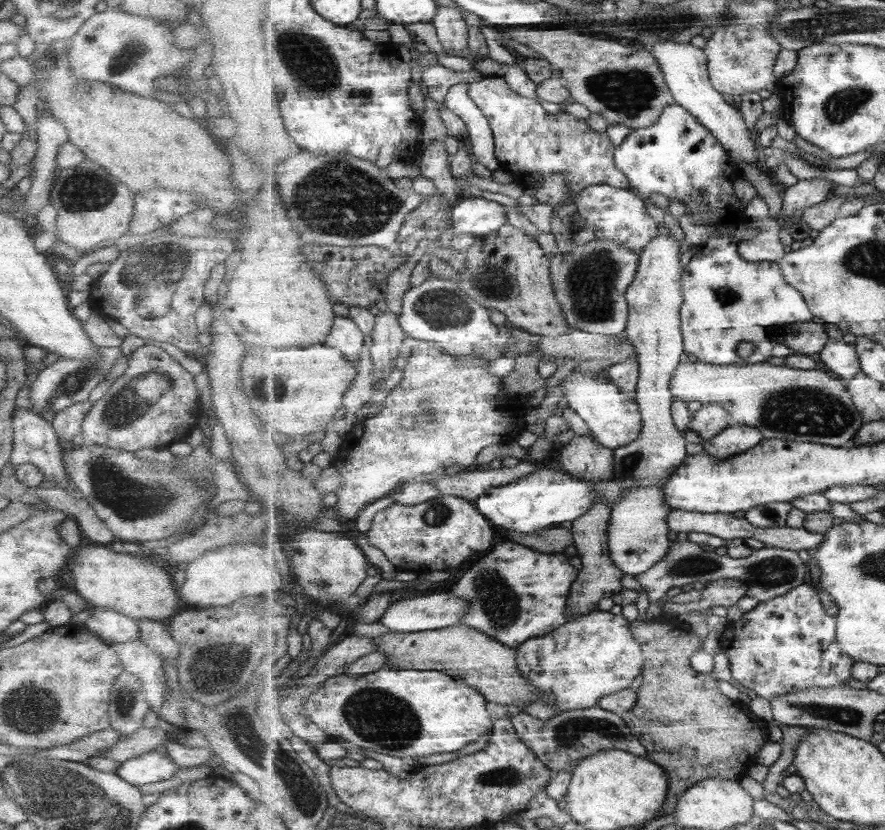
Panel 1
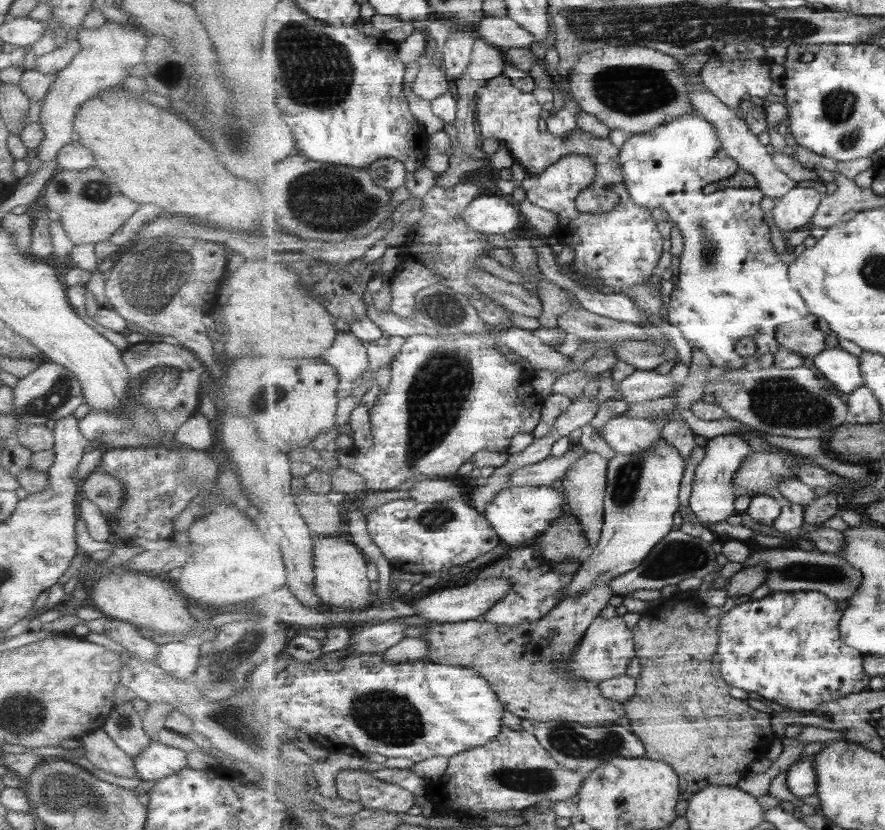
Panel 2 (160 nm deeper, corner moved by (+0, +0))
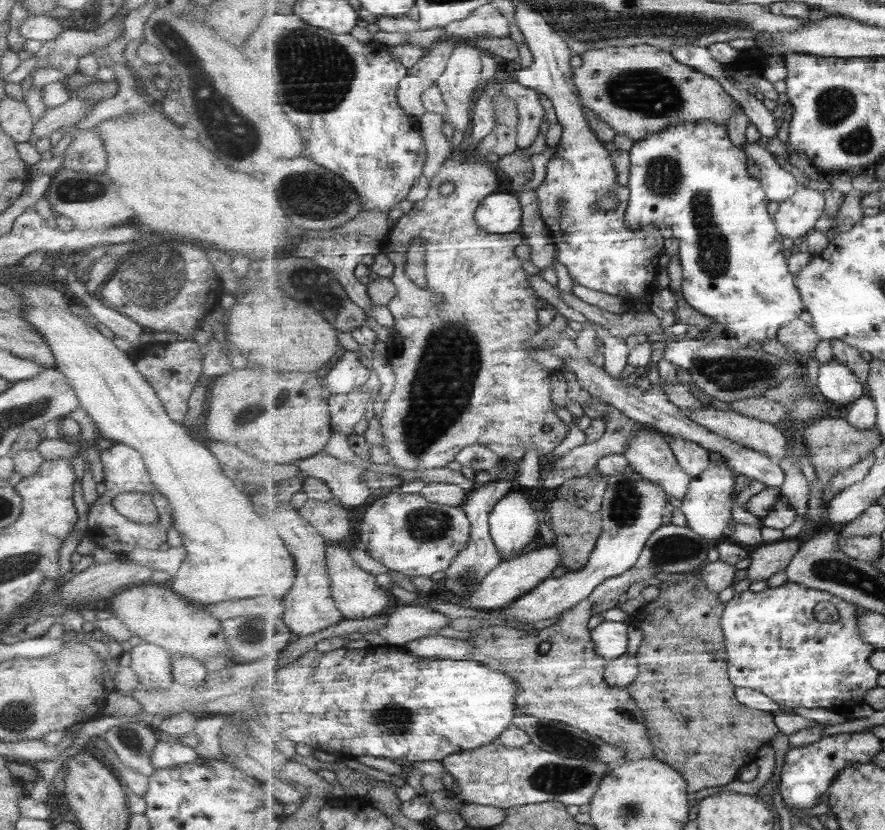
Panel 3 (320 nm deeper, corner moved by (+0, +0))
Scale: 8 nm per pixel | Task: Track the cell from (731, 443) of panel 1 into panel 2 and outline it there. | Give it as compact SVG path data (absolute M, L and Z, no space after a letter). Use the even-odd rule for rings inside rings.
M735 434L720 435L708 440L705 458L699 462L695 471L689 499L690 509L706 527L732 520L732 516L736 516L733 479L752 452L751 445Z

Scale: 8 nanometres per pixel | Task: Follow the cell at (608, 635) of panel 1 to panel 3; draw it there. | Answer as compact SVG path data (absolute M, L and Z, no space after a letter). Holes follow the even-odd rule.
M602 621L591 630L597 652L604 656L607 663L621 658L629 652L629 624L627 622Z

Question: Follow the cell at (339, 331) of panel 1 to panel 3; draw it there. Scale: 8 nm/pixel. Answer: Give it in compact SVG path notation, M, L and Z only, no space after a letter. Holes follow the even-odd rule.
M343 350L339 360L328 367L320 380L329 395L359 391L361 386L371 380L371 370L359 360L362 354Z

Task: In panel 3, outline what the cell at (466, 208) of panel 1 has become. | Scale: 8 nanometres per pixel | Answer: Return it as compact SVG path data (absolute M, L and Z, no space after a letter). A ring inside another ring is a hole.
M516 192L487 195L476 211L476 220L487 232L508 235L522 227L523 207Z

